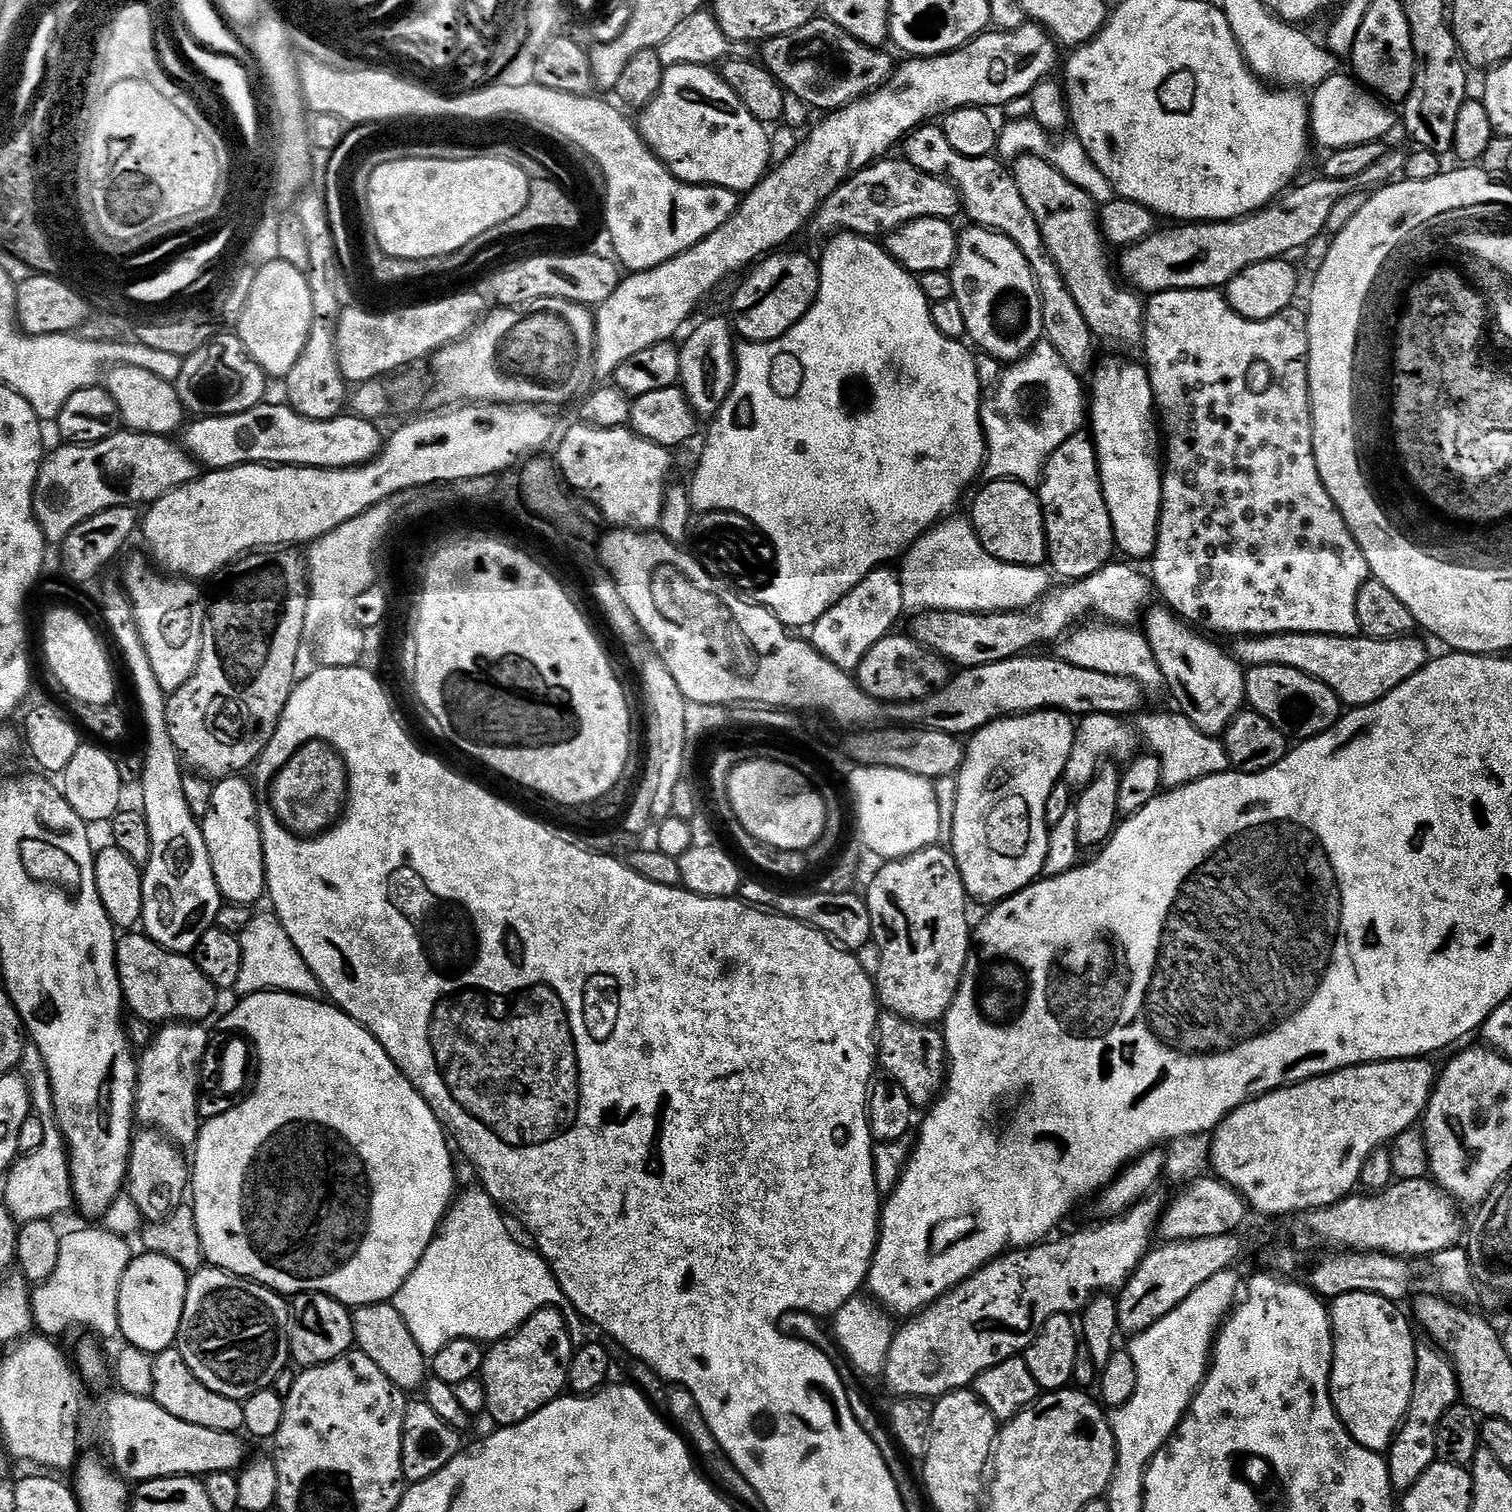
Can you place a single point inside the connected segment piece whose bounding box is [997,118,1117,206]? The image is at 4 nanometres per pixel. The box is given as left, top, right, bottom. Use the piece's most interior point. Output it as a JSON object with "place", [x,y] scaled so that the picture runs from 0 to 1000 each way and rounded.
{"place":[674,91]}

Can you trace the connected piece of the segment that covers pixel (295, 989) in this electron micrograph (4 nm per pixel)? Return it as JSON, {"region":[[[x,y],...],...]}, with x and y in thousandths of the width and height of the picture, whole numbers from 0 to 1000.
{"region":[[[170,605],[161,616],[158,617],[160,627],[160,639],[158,655],[161,659],[167,659],[169,656],[191,656],[195,659],[212,658],[213,654],[210,647],[202,638],[202,634],[197,630],[192,618],[185,612],[182,605]]]}

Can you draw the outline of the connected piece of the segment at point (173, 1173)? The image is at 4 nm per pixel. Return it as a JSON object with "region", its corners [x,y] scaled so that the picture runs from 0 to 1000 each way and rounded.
{"region":[[[95,747],[87,755],[87,765],[85,767],[85,780],[83,783],[84,790],[93,798],[93,804],[96,808],[103,808],[110,807],[117,799],[122,796],[126,788],[126,770],[122,768],[122,765],[114,755],[112,754],[105,747]]]}

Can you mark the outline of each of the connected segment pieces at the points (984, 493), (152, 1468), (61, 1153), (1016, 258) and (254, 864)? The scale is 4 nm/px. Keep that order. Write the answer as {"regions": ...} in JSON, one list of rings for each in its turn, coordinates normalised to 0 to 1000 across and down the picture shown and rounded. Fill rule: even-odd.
{"regions":[[[[653,317],[651,321],[646,328],[642,343],[649,361],[663,373],[688,375],[694,367],[693,353],[687,327],[681,321],[672,317]]],[[[79,919],[75,921],[69,929],[66,950],[74,962],[76,973],[85,979],[106,979],[113,976],[137,978],[142,974],[155,974],[162,970],[161,955],[157,948],[126,943],[126,940],[110,935],[100,925],[87,923]]],[[[30,745],[30,755],[25,761],[14,764],[11,769],[5,773],[4,780],[5,780],[5,784],[3,786],[3,794],[1,794],[1,796],[2,798],[5,800],[6,803],[14,810],[19,810],[23,807],[36,808],[38,806],[37,804],[41,804],[45,798],[47,800],[49,796],[48,790],[48,771],[46,769],[45,757],[39,745]]],[[[640,149],[638,153],[637,151],[634,156],[632,173],[629,176],[628,182],[632,198],[638,208],[640,224],[646,231],[648,229],[649,232],[654,233],[659,238],[671,239],[677,237],[691,224],[690,200],[688,199],[685,181],[676,165],[668,157],[655,151]],[[666,193],[677,196],[677,215],[667,222],[659,218],[659,200]]],[[[159,512],[153,513],[141,521],[140,532],[134,541],[134,547],[146,593],[152,598],[167,599],[169,595],[175,595],[177,575],[175,573],[171,524],[161,515]]]]}

